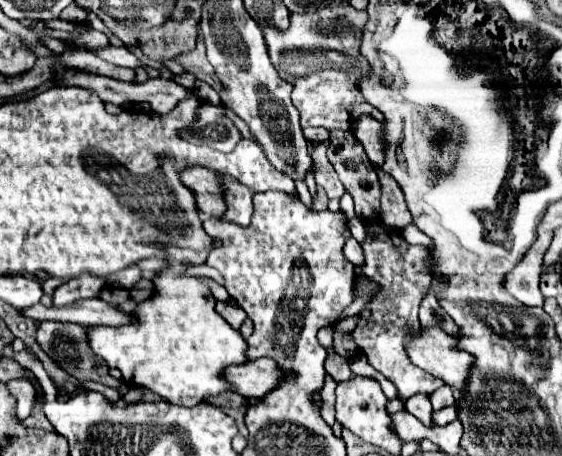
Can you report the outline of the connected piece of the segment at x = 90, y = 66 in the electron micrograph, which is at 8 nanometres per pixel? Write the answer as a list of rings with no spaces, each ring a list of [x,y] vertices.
[[[65,51],[61,55],[61,63],[75,67],[75,69],[85,69],[89,73],[97,73],[97,75],[107,75],[119,81],[129,81],[135,83],[135,71],[133,69],[125,69],[113,63],[103,61],[101,57],[97,57],[95,53],[89,51]]]

